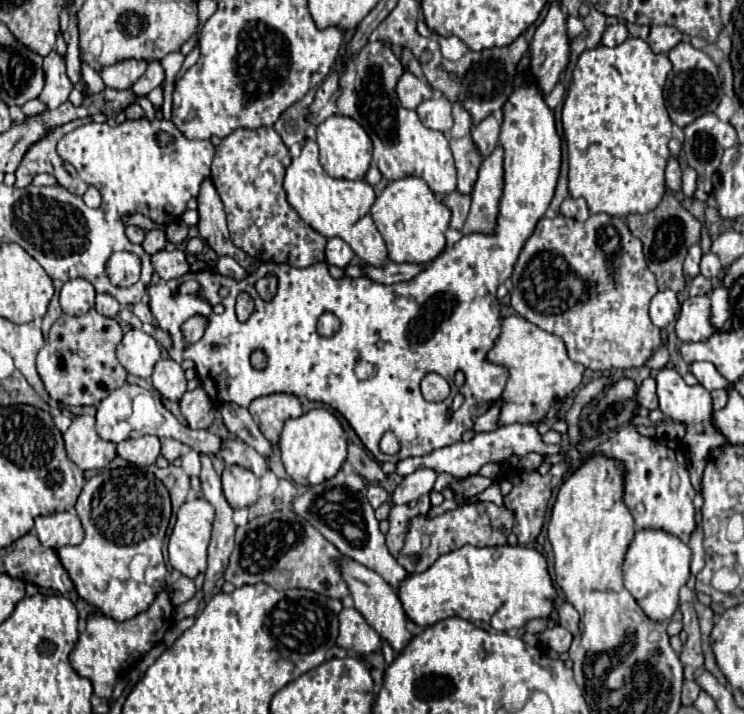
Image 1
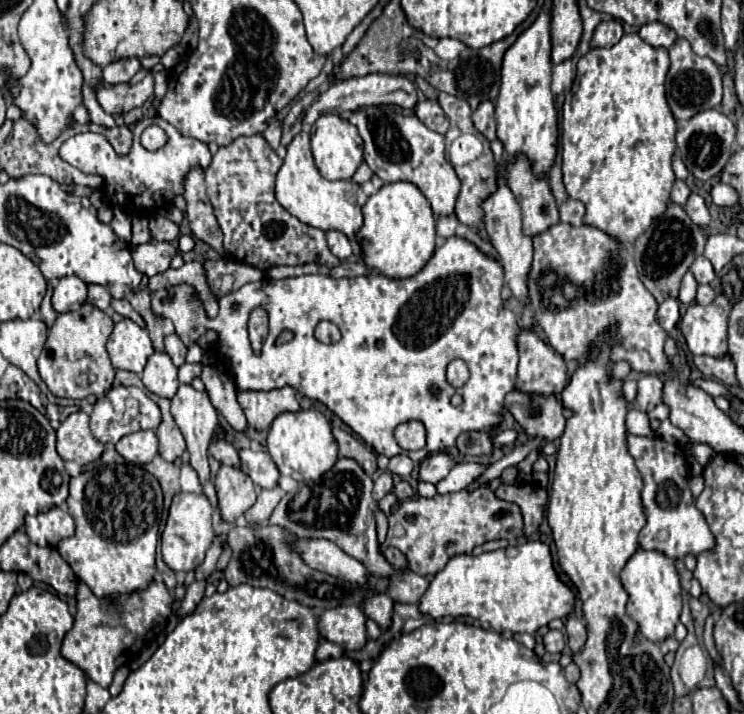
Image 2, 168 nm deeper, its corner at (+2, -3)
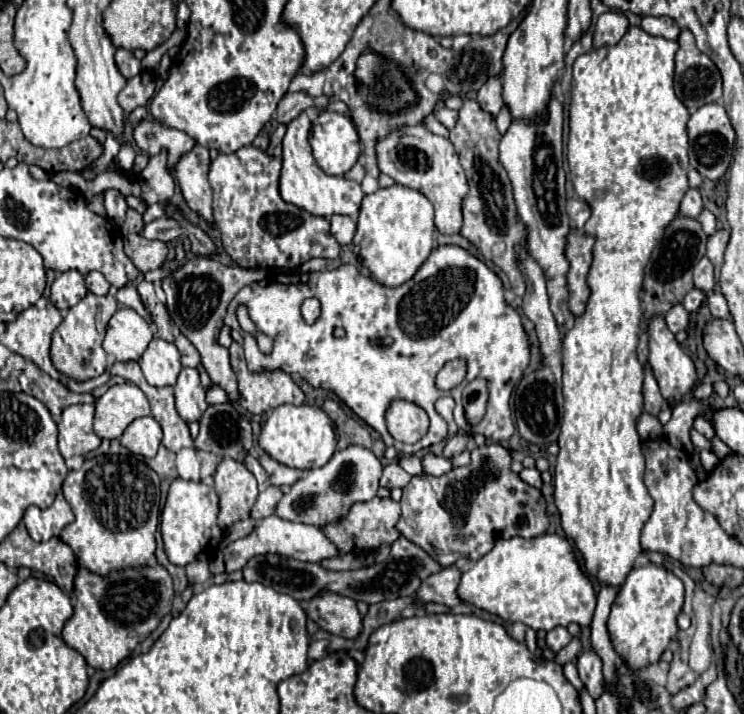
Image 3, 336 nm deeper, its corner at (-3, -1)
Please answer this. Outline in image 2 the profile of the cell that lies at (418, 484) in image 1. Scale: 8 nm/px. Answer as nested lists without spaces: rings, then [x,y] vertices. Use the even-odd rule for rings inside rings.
[[[436,453],[436,455],[430,455],[426,457],[422,463],[420,463],[420,471],[418,471],[418,481],[428,481],[432,485],[436,485],[438,481],[442,481],[448,471],[452,469],[454,465],[454,459],[450,453]]]

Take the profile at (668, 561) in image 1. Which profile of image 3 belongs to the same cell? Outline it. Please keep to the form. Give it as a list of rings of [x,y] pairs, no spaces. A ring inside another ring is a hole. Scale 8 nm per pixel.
[[[643,565],[631,569],[621,585],[617,599],[611,607],[607,629],[615,653],[629,665],[631,671],[645,669],[659,661],[673,635],[677,635],[677,615],[683,607],[683,583],[661,565]]]

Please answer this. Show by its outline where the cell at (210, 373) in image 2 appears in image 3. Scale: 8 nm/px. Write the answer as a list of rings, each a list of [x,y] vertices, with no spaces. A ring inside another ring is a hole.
[[[193,257],[185,265],[171,271],[161,279],[161,287],[167,297],[167,311],[179,331],[195,345],[201,355],[203,367],[209,373],[211,381],[223,387],[229,393],[229,401],[237,399],[237,379],[229,365],[229,351],[217,343],[219,329],[223,327],[223,317],[231,299],[249,283],[261,281],[265,271],[261,269],[243,269],[243,267],[225,267],[211,257]]]

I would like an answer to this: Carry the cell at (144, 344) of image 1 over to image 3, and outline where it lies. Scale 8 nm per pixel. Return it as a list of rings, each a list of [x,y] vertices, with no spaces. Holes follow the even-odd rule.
[[[123,307],[111,317],[103,339],[103,349],[117,361],[139,361],[153,333],[147,321],[133,309]]]

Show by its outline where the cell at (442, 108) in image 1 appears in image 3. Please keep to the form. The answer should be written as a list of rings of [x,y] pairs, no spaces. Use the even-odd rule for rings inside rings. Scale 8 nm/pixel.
[[[439,107],[439,109],[435,111],[435,117],[437,117],[447,129],[453,129],[455,123],[457,123],[459,113],[457,113],[457,111],[451,111],[451,109],[447,109],[447,107]]]

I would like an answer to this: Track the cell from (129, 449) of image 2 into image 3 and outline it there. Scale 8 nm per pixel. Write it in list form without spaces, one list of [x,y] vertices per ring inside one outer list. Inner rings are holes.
[[[149,415],[135,419],[119,437],[119,443],[137,455],[153,457],[157,453],[157,447],[161,445],[161,437],[163,433],[159,423]]]

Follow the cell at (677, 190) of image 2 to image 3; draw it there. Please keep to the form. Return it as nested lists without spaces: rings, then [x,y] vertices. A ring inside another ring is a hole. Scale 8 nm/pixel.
[[[689,189],[681,201],[681,215],[685,217],[693,217],[697,219],[699,213],[703,211],[703,201],[701,201],[701,193],[697,189]]]

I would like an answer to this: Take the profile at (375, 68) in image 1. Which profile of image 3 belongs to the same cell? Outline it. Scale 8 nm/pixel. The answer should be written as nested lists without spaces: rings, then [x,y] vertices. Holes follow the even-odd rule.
[[[423,125],[403,127],[377,143],[377,161],[381,173],[393,177],[399,185],[421,191],[435,207],[435,227],[439,233],[459,233],[463,225],[461,203],[469,191],[465,171],[449,139],[427,131]]]

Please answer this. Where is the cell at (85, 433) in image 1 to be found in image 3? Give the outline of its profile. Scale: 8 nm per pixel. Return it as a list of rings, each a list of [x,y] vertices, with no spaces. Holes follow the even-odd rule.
[[[69,405],[61,421],[57,423],[59,427],[59,451],[65,459],[77,457],[77,455],[87,455],[89,451],[97,449],[101,445],[101,439],[93,431],[93,405]]]

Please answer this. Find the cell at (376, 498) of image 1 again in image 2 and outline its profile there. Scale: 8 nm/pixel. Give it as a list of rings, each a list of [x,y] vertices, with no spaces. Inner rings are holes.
[[[382,473],[382,475],[374,481],[374,491],[372,491],[374,501],[380,501],[390,489],[392,489],[392,477],[390,477],[390,473]]]

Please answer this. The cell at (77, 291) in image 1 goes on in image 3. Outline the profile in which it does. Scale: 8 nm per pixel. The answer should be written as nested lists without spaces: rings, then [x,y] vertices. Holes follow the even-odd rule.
[[[77,271],[59,273],[51,285],[51,301],[57,309],[69,309],[87,295],[85,279]]]

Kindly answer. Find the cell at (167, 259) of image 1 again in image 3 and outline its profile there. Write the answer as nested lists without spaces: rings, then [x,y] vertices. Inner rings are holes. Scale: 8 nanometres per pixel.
[[[127,235],[125,255],[141,273],[147,273],[151,269],[159,269],[167,259],[167,245],[163,241],[149,241],[143,235]]]

